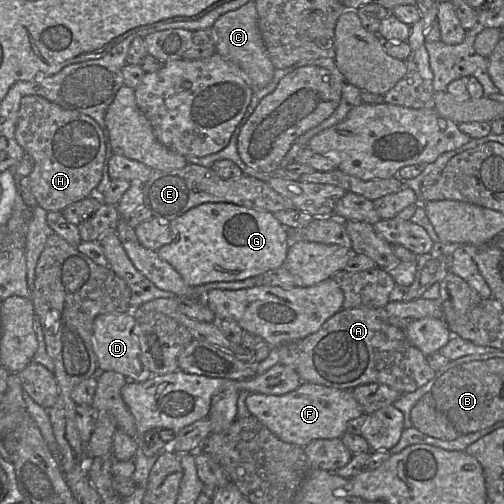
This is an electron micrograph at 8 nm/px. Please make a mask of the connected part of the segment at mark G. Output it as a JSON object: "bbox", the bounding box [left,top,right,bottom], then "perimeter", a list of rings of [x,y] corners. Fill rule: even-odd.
{"bbox":[158,203,289,287],"perimeter":[[[204,203],[198,205],[170,222],[172,242],[158,251],[161,259],[168,262],[191,287],[211,282],[242,281],[260,276],[283,266],[289,249],[286,229],[268,211],[254,210],[233,203]]]}

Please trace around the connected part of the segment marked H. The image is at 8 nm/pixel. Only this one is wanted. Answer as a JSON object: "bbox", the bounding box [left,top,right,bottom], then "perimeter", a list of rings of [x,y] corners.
{"bbox":[15,95,112,212],"perimeter":[[[39,95],[22,98],[15,137],[23,150],[34,160],[34,168],[30,174],[31,190],[37,206],[48,212],[61,212],[69,205],[94,195],[102,179],[104,165],[111,157],[112,148],[97,121],[79,111],[65,109]]]}

